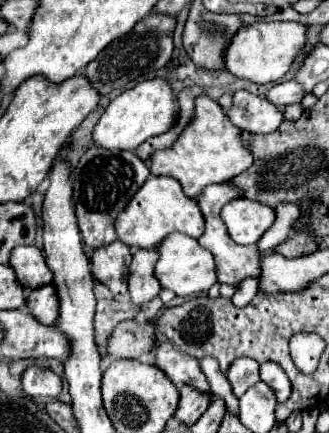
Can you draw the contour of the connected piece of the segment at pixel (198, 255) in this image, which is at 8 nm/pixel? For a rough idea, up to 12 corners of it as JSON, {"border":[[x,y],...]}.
{"border":[[171,233],[155,251],[155,277],[185,297],[217,283],[213,255]]}

